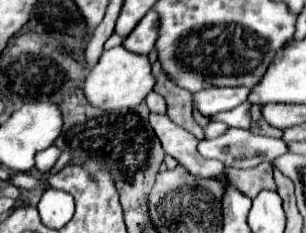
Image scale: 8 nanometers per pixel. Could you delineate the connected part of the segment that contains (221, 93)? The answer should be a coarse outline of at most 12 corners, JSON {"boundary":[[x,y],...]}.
{"boundary":[[208,87],[192,107],[208,117],[242,105],[246,87]]}

